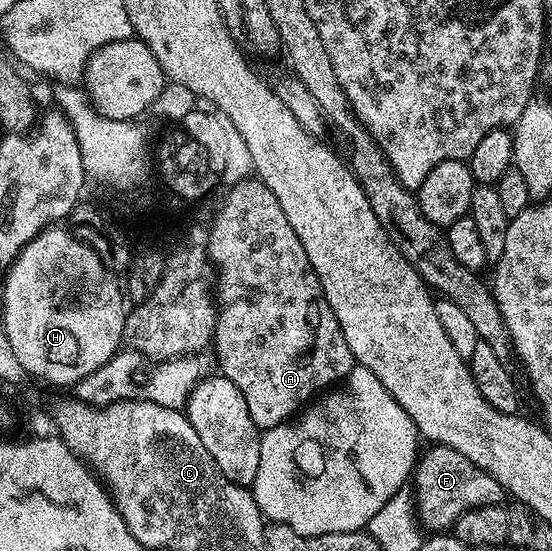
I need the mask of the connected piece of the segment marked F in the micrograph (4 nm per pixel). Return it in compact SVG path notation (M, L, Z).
M433 445L428 448L430 451L420 456L415 468L415 483L417 479L417 491L415 490L415 506L422 528L433 533L445 533L456 528L461 515L467 513L472 507L495 507L506 502L507 492L491 473L479 469L475 461L467 461L463 453L455 453L455 449Z

